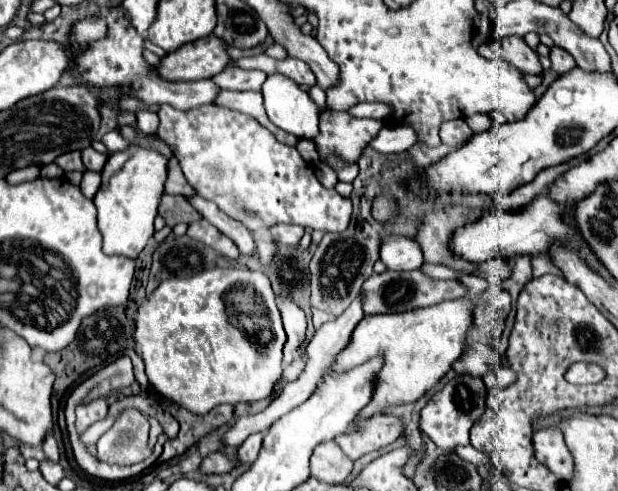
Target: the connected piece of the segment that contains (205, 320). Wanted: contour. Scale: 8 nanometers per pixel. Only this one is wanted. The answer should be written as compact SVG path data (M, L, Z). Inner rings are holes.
M211 269L201 275L193 275L189 279L167 279L163 281L151 297L139 307L135 317L135 339L139 343L139 351L143 357L145 373L149 377L149 383L155 387L155 391L173 403L189 409L195 415L207 415L213 407L227 403L251 403L267 399L273 393L275 383L279 381L283 367L283 345L285 345L285 331L281 323L279 309L275 305L275 295L271 291L265 291L265 307L271 323L271 341L259 343L251 341L243 333L237 333L237 327L233 327L227 319L225 311L225 299L223 295L237 285L237 269Z

